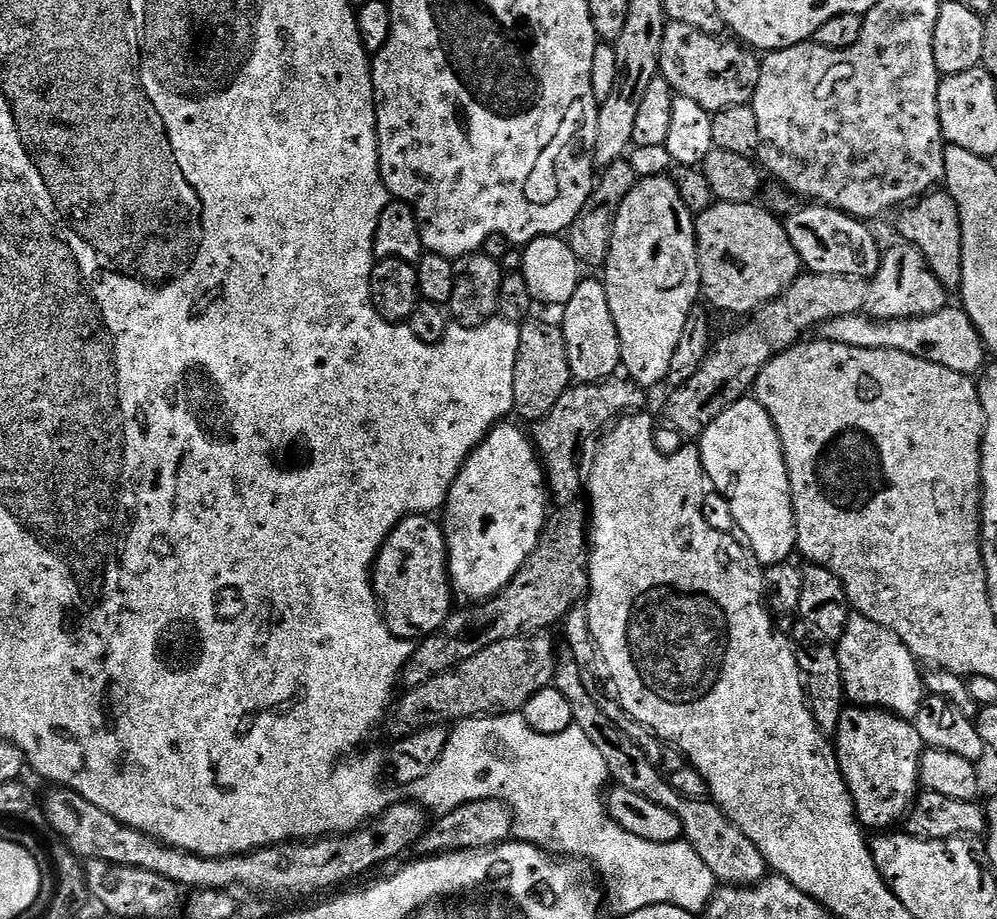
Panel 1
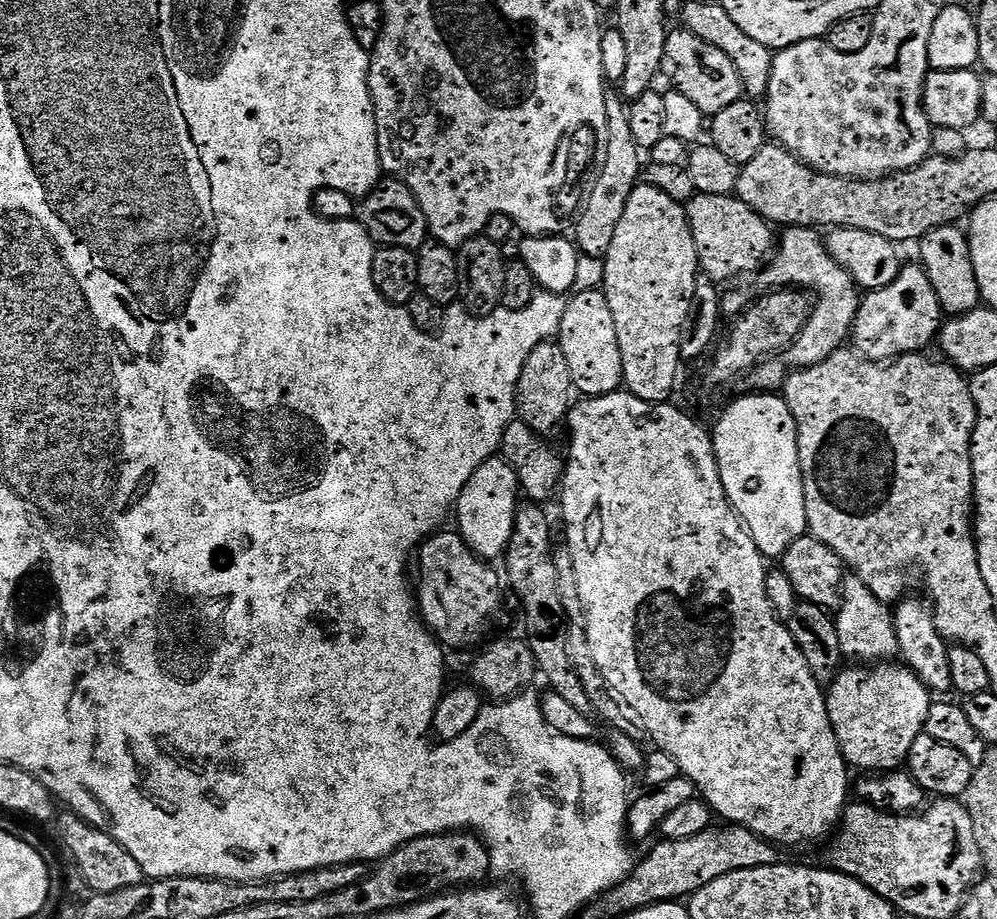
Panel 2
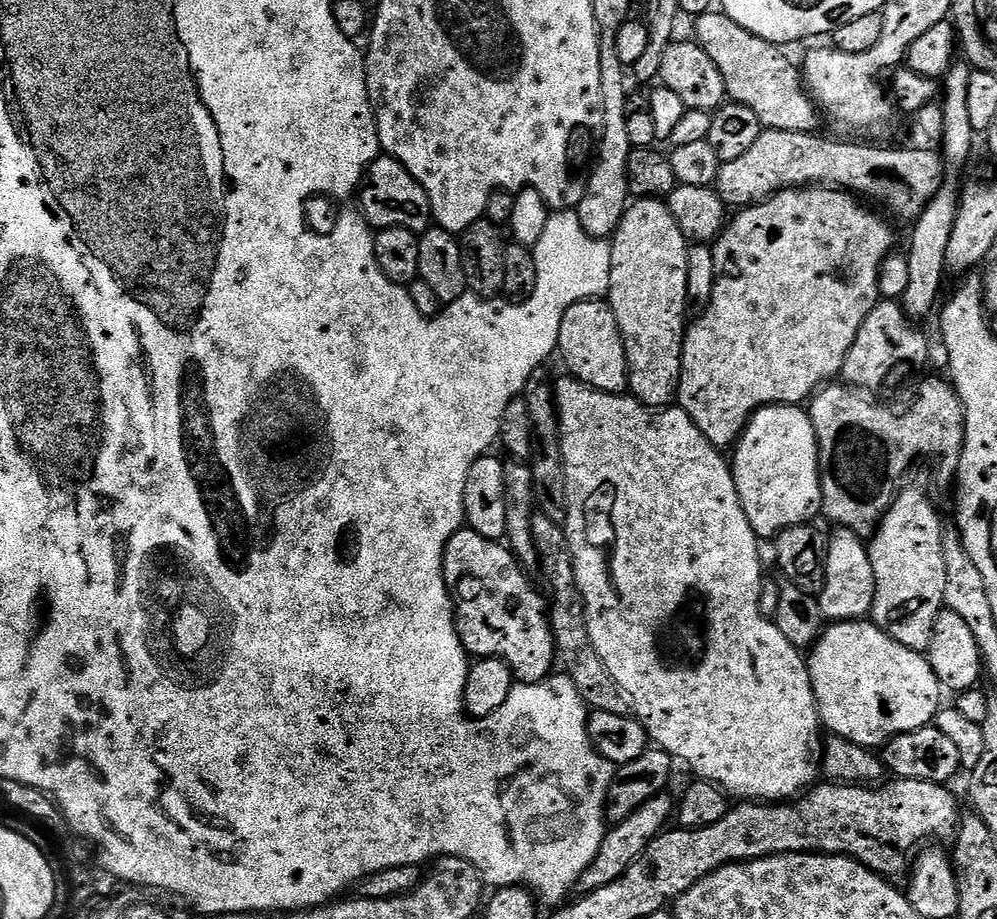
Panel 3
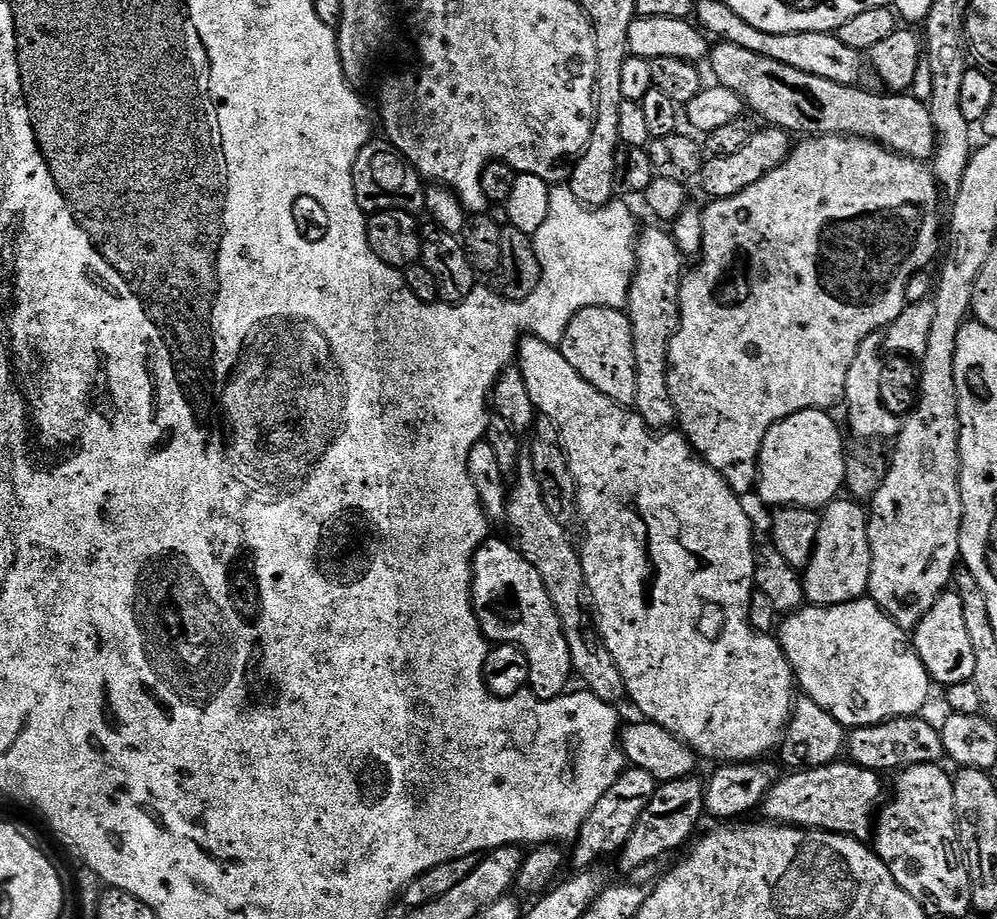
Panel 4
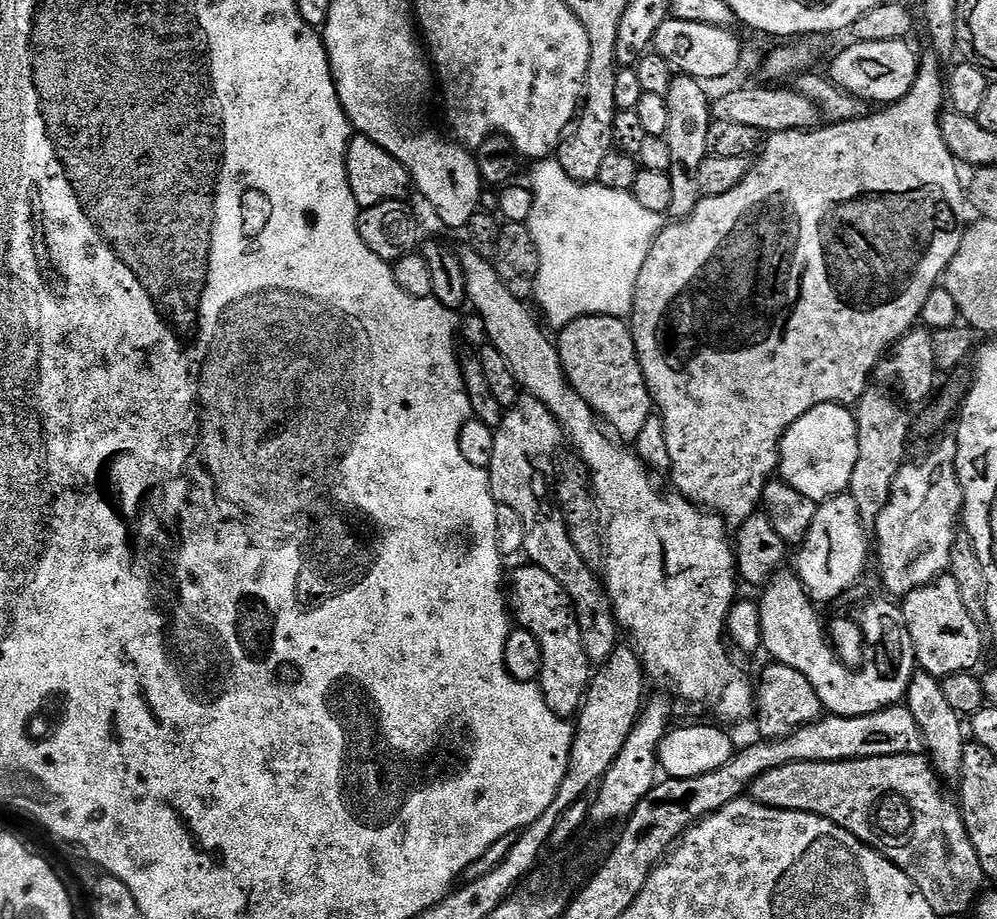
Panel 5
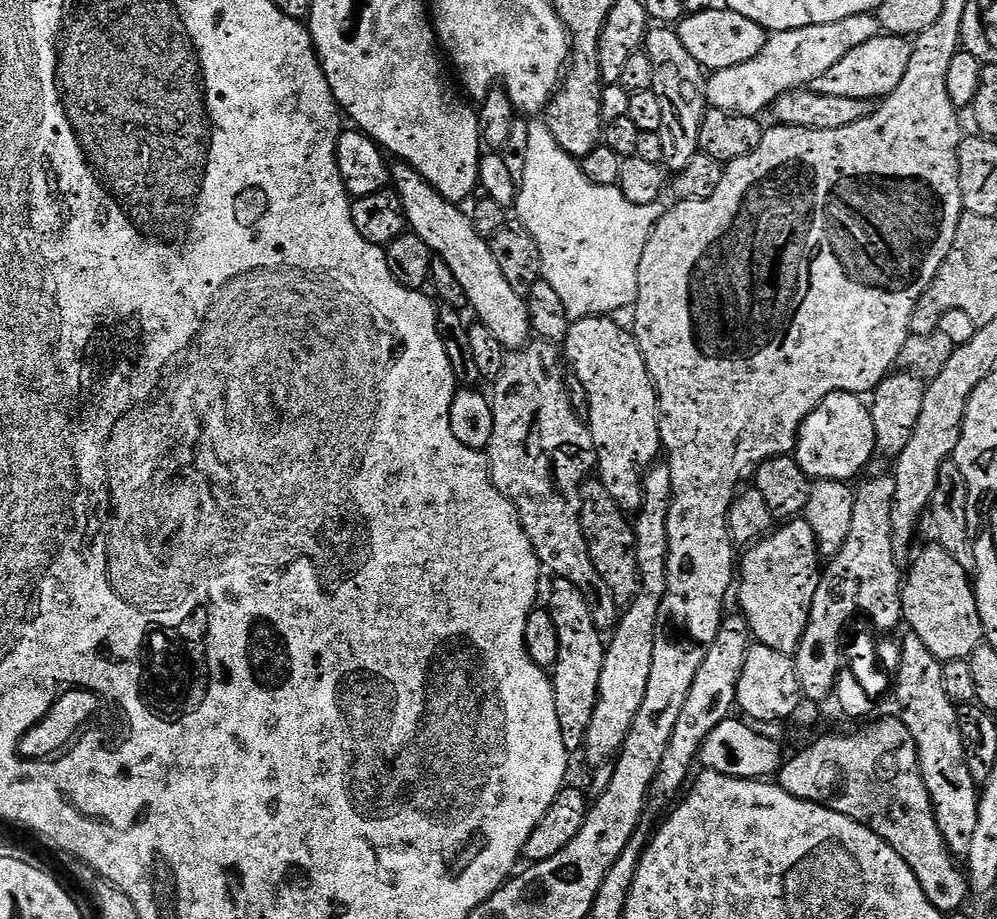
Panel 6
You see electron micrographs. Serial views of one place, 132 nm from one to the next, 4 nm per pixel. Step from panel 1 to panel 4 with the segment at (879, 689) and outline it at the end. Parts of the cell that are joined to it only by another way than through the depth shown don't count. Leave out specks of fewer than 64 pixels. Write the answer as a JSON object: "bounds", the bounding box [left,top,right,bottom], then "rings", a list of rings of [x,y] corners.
{"bounds":[803,498,870,606],"rings":[[[837,498],[823,509],[814,554],[803,569],[804,594],[812,606],[851,604],[867,593],[870,582],[870,538],[868,512],[863,503],[855,499]]]}

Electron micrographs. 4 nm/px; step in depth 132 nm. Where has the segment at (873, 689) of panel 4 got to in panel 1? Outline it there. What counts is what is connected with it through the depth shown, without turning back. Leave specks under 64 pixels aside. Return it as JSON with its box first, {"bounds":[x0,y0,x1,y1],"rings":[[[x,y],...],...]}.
{"bounds":[834,707,925,830],"rings":[[[845,707],[834,733],[842,778],[865,829],[892,830],[907,817],[920,788],[920,756],[925,744],[915,723],[883,708]]]}

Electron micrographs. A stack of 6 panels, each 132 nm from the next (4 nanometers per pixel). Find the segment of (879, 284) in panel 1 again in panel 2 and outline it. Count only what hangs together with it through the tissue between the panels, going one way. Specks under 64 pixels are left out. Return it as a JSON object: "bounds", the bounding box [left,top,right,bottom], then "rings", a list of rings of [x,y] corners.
{"bounds":[850,263,942,364],"rings":[[[905,263],[890,286],[863,293],[858,314],[852,323],[850,344],[866,359],[882,364],[899,356],[923,353],[927,349],[924,347],[937,339],[941,327],[942,309],[926,270],[919,263]]]}

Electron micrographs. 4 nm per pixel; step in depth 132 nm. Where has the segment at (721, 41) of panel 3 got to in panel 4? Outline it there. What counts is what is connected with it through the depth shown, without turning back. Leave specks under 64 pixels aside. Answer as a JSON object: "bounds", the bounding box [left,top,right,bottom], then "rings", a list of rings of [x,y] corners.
{"bounds":[711,42,936,161],"rings":[[[723,42],[711,49],[712,72],[715,83],[726,90],[734,90],[745,102],[757,112],[755,115],[771,127],[783,128],[789,134],[804,132],[805,137],[813,136],[856,136],[860,140],[874,140],[883,144],[902,156],[911,156],[914,160],[931,161],[936,155],[936,127],[932,121],[931,107],[925,101],[915,100],[910,94],[889,94],[887,91],[867,92],[864,86],[851,88],[838,82],[830,82],[827,78],[818,78],[814,74],[802,74],[802,70],[793,70],[790,66],[782,66],[782,62],[774,62],[774,58],[762,58],[754,54],[754,50],[745,50],[742,46],[734,46]]]}

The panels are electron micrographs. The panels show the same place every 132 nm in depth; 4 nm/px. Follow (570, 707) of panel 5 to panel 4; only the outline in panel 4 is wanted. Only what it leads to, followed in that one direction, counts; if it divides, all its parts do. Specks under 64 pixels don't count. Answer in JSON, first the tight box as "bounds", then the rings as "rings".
{"bounds":[470,538,572,697],"rings":[[[489,538],[472,557],[470,591],[476,621],[485,641],[493,645],[513,644],[522,650],[522,654],[526,654],[526,662],[530,666],[528,688],[534,690],[537,697],[563,696],[569,691],[568,676],[570,680],[572,672],[566,634],[538,570],[526,562],[519,547],[509,544]]]}

